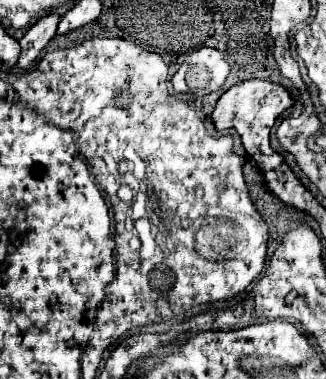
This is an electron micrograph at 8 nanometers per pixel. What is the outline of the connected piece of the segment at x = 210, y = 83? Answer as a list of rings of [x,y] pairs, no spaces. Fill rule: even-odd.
[[[202,47],[186,55],[184,63],[172,77],[176,93],[190,93],[196,97],[218,91],[228,77],[228,63],[218,49]]]

